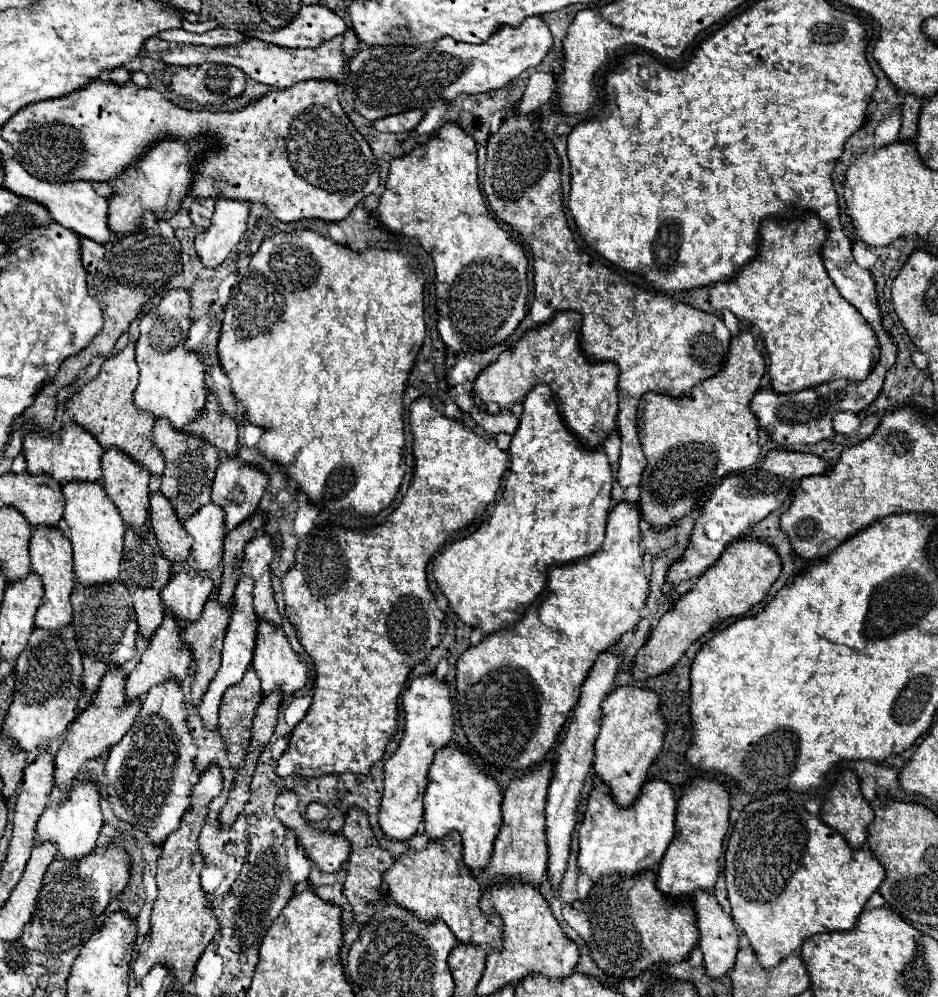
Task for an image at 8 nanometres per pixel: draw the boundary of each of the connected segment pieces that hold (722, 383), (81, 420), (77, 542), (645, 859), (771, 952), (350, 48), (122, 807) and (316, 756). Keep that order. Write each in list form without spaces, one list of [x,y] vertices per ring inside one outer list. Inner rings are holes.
[[[740,330],[738,336],[732,338],[730,342],[730,352],[726,358],[726,364],[722,370],[696,384],[688,396],[682,398],[672,398],[666,394],[656,394],[656,392],[646,392],[638,404],[638,418],[640,418],[640,442],[642,450],[646,454],[648,466],[642,474],[640,482],[640,508],[642,508],[642,518],[650,522],[654,530],[664,530],[676,520],[680,520],[684,514],[692,512],[698,500],[704,496],[708,488],[712,488],[712,480],[722,480],[726,474],[740,472],[740,470],[750,470],[760,456],[760,446],[758,446],[758,420],[750,410],[750,398],[756,394],[760,388],[760,378],[766,370],[764,356],[756,348],[754,334],[750,330]]]
[[[130,342],[124,350],[120,350],[116,356],[108,358],[100,374],[90,380],[86,386],[82,386],[68,402],[66,410],[72,416],[74,422],[90,430],[96,440],[102,444],[102,448],[118,448],[126,452],[132,460],[146,466],[152,474],[162,474],[164,470],[164,456],[156,448],[152,440],[152,426],[154,416],[148,412],[140,412],[134,406],[134,390],[138,386],[138,366],[134,360],[134,342]]]
[[[68,482],[62,486],[66,506],[64,520],[68,524],[68,538],[74,548],[74,574],[78,584],[112,582],[120,572],[120,558],[124,546],[126,522],[116,504],[106,494],[100,482]]]
[[[648,778],[638,798],[628,806],[616,806],[608,786],[596,782],[586,804],[584,820],[578,828],[580,836],[580,870],[592,880],[606,874],[636,874],[658,864],[674,838],[676,798],[672,786],[664,778]]]
[[[776,792],[744,806],[732,826],[732,836],[726,848],[724,876],[732,916],[750,938],[758,962],[764,968],[778,966],[786,956],[798,952],[802,942],[814,934],[834,930],[844,932],[856,926],[866,900],[878,890],[884,874],[884,866],[872,852],[868,852],[868,848],[852,848],[842,834],[810,814],[804,804],[796,802],[788,792]]]
[[[348,26],[346,32],[344,32],[344,54],[348,56],[348,60],[358,52],[358,42],[360,42],[360,40],[356,40],[354,30]]]
[[[166,680],[150,688],[132,728],[110,748],[106,782],[114,814],[146,830],[152,842],[160,844],[174,832],[182,814],[190,808],[194,758],[196,742],[188,728],[188,712],[180,682]]]
[[[420,396],[410,406],[410,428],[412,428],[412,434],[414,434],[416,466],[414,466],[412,484],[410,484],[406,496],[402,498],[402,502],[398,504],[398,508],[386,518],[386,522],[382,522],[378,526],[372,526],[372,528],[366,528],[366,530],[346,530],[338,522],[316,524],[314,530],[304,540],[300,540],[300,544],[296,548],[296,564],[282,578],[284,600],[286,600],[286,616],[292,622],[292,626],[296,628],[300,644],[304,646],[304,650],[310,654],[310,658],[316,664],[316,690],[314,690],[312,704],[310,704],[304,720],[292,730],[292,738],[290,738],[288,750],[278,760],[276,774],[279,777],[286,778],[291,774],[300,774],[300,776],[312,778],[312,776],[326,776],[326,774],[342,774],[346,770],[356,772],[356,774],[368,774],[370,766],[384,756],[388,742],[392,740],[392,736],[398,730],[398,696],[400,696],[400,692],[402,692],[402,688],[404,688],[404,684],[408,680],[408,674],[410,674],[410,670],[416,664],[424,662],[424,658],[430,654],[432,648],[436,648],[440,644],[442,634],[446,630],[446,614],[438,608],[436,598],[434,598],[432,590],[428,588],[428,580],[426,580],[428,562],[450,540],[452,532],[462,530],[468,524],[472,524],[478,516],[482,516],[486,506],[494,502],[496,492],[500,488],[500,480],[502,480],[502,476],[504,476],[504,472],[508,468],[508,454],[502,452],[496,446],[496,440],[488,438],[488,436],[476,434],[462,420],[448,418],[444,414],[444,404],[436,396]]]

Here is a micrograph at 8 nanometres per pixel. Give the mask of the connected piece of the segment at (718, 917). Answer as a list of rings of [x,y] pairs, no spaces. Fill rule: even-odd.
[[[696,890],[694,896],[694,910],[698,916],[698,930],[700,930],[700,950],[704,954],[704,968],[708,972],[708,976],[712,978],[720,978],[724,974],[730,972],[730,968],[734,966],[736,960],[736,952],[738,952],[738,932],[736,926],[732,922],[732,918],[722,910],[722,906],[718,904],[716,896],[712,892],[706,890]]]

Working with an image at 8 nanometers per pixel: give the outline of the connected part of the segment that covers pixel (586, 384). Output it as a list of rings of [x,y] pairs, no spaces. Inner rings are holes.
[[[560,310],[542,326],[536,326],[528,330],[514,346],[512,350],[504,350],[496,362],[492,362],[488,368],[484,368],[478,378],[474,380],[474,394],[482,398],[484,404],[496,402],[500,408],[510,408],[514,402],[524,400],[524,396],[530,392],[536,384],[548,384],[558,400],[558,408],[568,424],[568,428],[576,434],[580,444],[588,450],[594,446],[600,446],[608,438],[608,434],[616,428],[616,414],[618,414],[618,366],[614,362],[590,362],[582,356],[580,350],[580,328],[582,328],[582,316],[574,310]]]

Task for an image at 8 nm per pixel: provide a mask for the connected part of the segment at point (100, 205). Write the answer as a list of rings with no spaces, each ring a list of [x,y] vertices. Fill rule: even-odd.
[[[2,158],[2,170],[4,170],[4,188],[10,190],[12,194],[26,198],[26,200],[36,200],[38,204],[42,204],[50,218],[54,222],[58,222],[64,228],[70,228],[74,232],[78,232],[82,238],[90,238],[94,242],[116,242],[118,238],[114,238],[110,234],[108,228],[108,200],[98,196],[92,188],[90,182],[68,182],[68,184],[52,184],[52,182],[44,182],[38,180],[34,176],[30,176],[18,160],[14,158]]]

